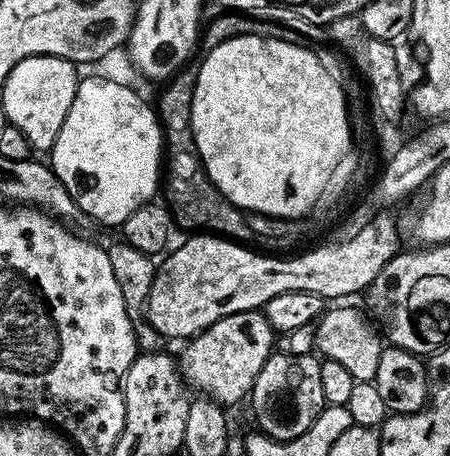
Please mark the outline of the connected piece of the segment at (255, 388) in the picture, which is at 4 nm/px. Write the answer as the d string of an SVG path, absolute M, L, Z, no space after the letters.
M278 350L261 366L261 374L251 387L249 405L255 411L258 431L273 440L292 440L315 425L315 419L324 411L321 394L321 363L314 355L298 356Z

